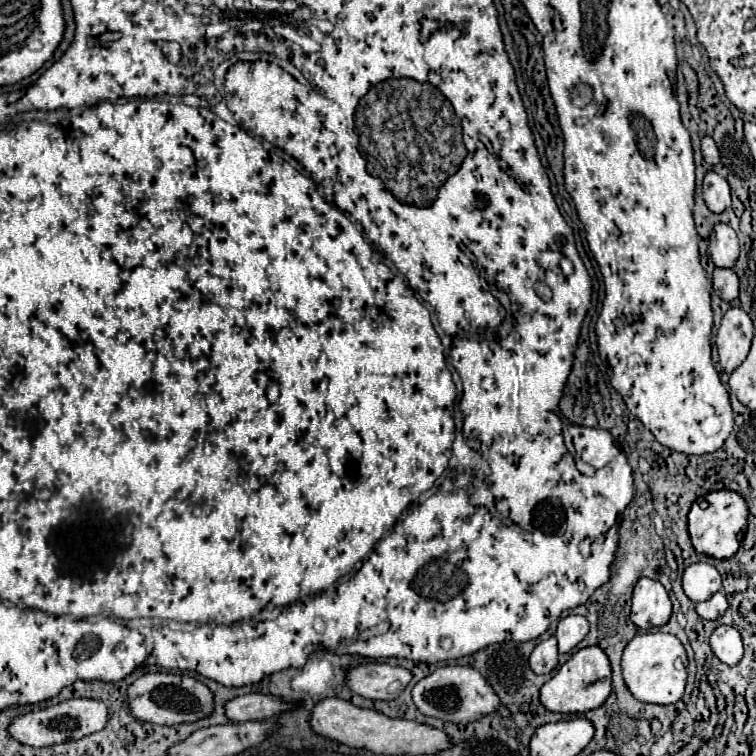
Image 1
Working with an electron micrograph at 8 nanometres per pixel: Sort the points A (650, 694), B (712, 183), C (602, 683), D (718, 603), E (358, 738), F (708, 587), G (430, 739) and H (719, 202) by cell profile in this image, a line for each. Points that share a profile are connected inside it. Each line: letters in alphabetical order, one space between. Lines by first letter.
A
B H
C
D
E G
F

